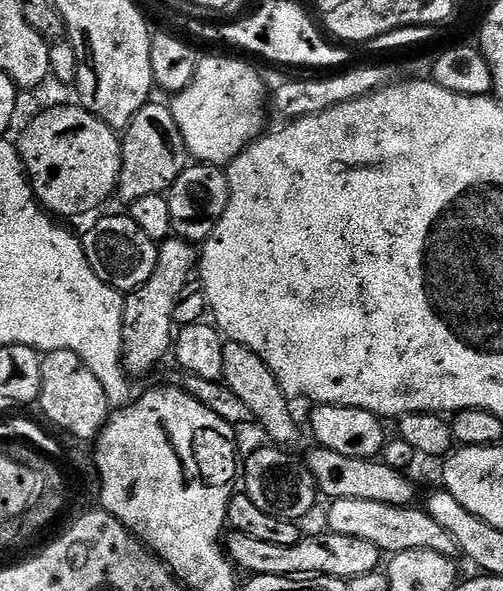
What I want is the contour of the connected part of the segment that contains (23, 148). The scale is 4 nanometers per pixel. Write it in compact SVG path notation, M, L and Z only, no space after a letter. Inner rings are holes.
M73 104L44 110L39 117L32 118L27 123L26 130L16 137L18 153L22 156L22 165L26 168L26 175L38 198L38 204L58 219L82 217L85 213L100 208L109 197L113 198L122 166L122 142L119 134L111 125L83 109L81 104Z

